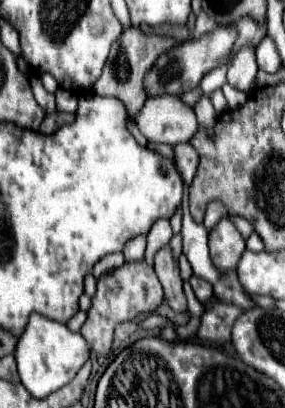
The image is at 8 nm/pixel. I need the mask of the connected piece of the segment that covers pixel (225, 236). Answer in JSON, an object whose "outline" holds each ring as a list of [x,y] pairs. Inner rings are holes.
{"outline":[[[224,217],[210,231],[208,245],[210,245],[210,257],[222,275],[226,275],[228,271],[236,271],[238,261],[242,253],[246,251],[244,237],[240,235],[240,231],[234,227],[234,223],[228,217]]]}

